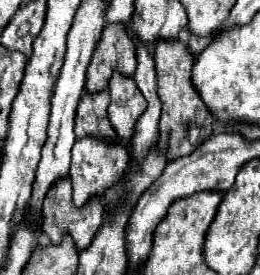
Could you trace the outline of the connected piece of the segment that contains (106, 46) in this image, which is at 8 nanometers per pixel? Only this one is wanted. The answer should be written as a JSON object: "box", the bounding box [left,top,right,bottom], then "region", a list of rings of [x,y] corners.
{"box":[87,24,135,92],"region":[[[125,24],[107,26],[101,34],[101,42],[93,52],[93,62],[87,70],[87,92],[101,92],[107,88],[109,78],[113,72],[123,76],[135,74],[135,54],[133,54],[133,40],[125,34]]]}

